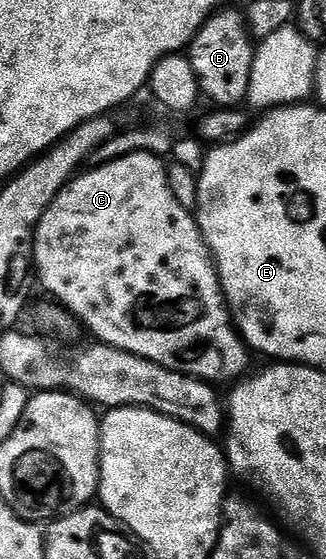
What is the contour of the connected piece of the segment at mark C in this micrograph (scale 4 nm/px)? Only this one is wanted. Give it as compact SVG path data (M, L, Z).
M134 153L125 155L121 159L104 161L94 167L96 169L91 169L88 173L83 171L72 177L37 223L33 273L36 278L39 276L44 291L52 293L55 296L52 298L62 305L82 328L84 325L95 336L92 338L96 342L112 345L121 351L129 351L133 355L141 355L161 367L181 371L190 377L199 377L208 383L238 382L252 368L250 365L253 353L243 342L239 330L235 328L235 323L231 319L231 311L227 308L227 300L219 282L219 272L215 270L215 260L211 258L209 247L203 242L199 224L195 222L192 210L181 207L181 203L177 203L177 198L173 196L173 191L169 187L164 158L154 153Z

